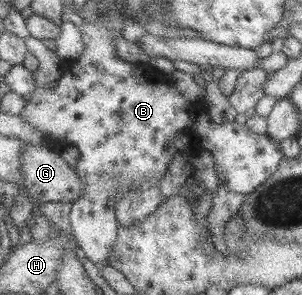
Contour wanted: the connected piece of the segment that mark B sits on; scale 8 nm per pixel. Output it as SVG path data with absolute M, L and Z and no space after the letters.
M86 23L83 26L83 42L85 42L85 51L81 53L81 57L79 60L73 62L73 65L69 67L71 69L71 79L65 79L65 77L60 77L57 81L53 83L48 83L45 85L37 85L35 87L35 91L31 91L29 95L25 97L25 102L27 105L23 107L23 111L21 111L21 116L25 118L25 121L31 123L31 125L39 128L39 130L43 131L49 141L57 141L59 145L63 143L63 145L74 146L78 149L80 156L79 161L76 165L75 170L79 172L79 176L81 176L81 180L83 180L83 184L85 184L85 189L83 189L83 195L77 201L72 203L71 211L70 211L70 225L72 226L72 231L74 236L77 239L78 245L80 249L83 250L87 259L93 262L95 265L103 265L108 262L109 254L111 254L111 247L114 247L115 241L119 237L119 227L120 223L118 220L118 216L116 215L117 203L123 199L123 193L127 191L127 187L129 185L133 185L133 183L139 183L141 179L161 179L161 177L165 177L167 175L167 171L169 171L169 163L182 153L187 156L188 159L192 160L195 158L197 152L201 149L203 151L208 151L215 163L215 170L217 173L217 177L219 181L223 181L223 185L227 187L227 189L231 189L231 191L235 191L235 193L241 193L245 195L249 195L253 193L253 191L257 190L259 186L263 185L272 175L277 173L278 167L283 159L283 152L279 150L277 144L273 138L270 137L267 133L254 133L247 127L245 124L239 124L237 122L229 122L224 124L218 124L214 120L212 120L209 115L204 114L203 107L197 103L191 102L191 100L187 99L185 95L181 94L181 90L177 88L177 86L173 85L173 81L171 85L167 83L167 81L161 81L161 73L159 77L151 77L151 73L149 73L149 77L143 77L143 73L145 73L145 65L143 65L143 69L137 69L141 65L131 65L131 63L127 63L127 61L123 61L121 57L116 52L115 48L115 39L118 36L121 36L121 33L117 31L117 29L111 27L103 27L103 23Z

